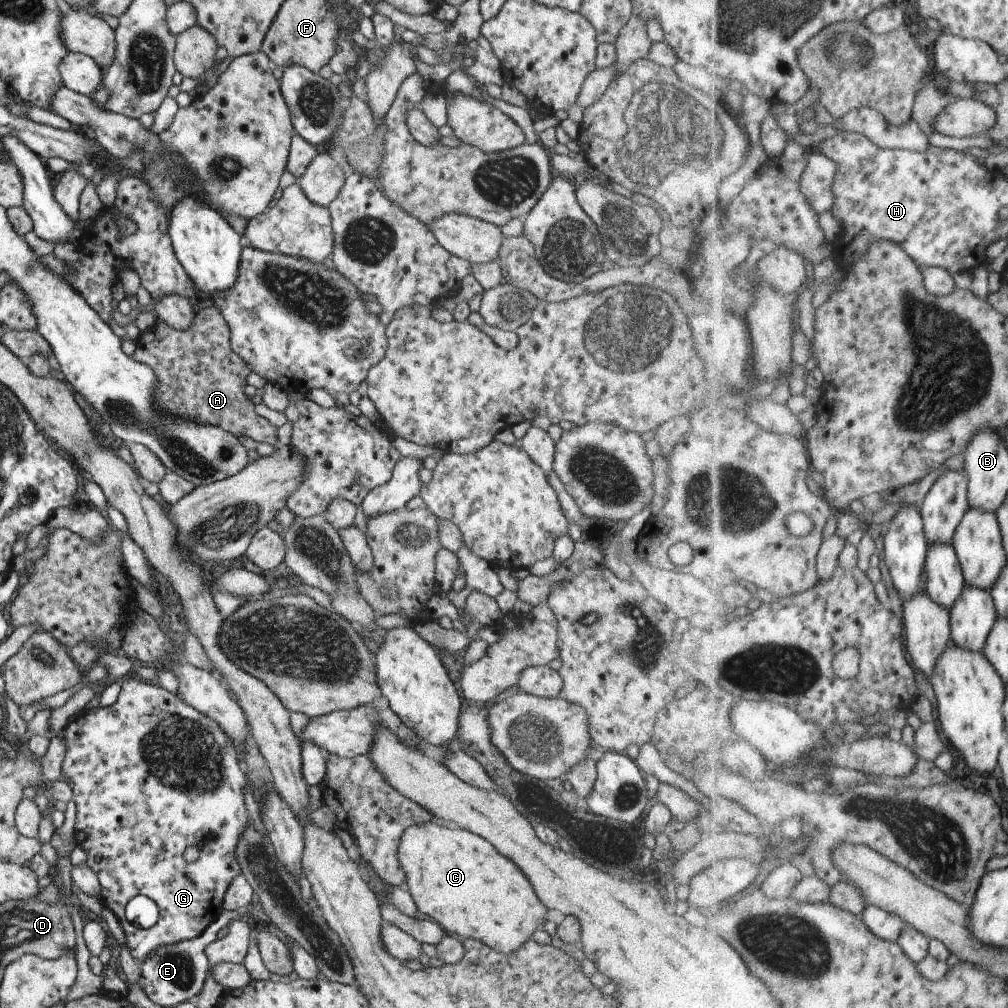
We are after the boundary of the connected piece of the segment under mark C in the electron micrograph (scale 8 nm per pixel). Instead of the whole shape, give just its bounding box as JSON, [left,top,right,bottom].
[397,819,549,955]

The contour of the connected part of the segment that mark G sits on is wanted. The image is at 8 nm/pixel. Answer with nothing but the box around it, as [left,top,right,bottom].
[58,677,249,964]

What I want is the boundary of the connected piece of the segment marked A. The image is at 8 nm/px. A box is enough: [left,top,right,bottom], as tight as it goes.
[131,305,279,446]

